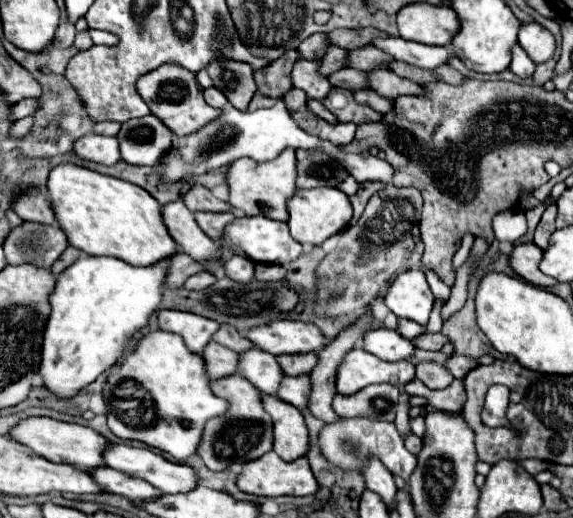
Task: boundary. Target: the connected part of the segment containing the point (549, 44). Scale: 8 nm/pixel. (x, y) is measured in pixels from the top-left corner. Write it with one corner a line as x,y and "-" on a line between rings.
523,23
519,29
519,45
535,63
545,63
555,53
555,37
539,23

